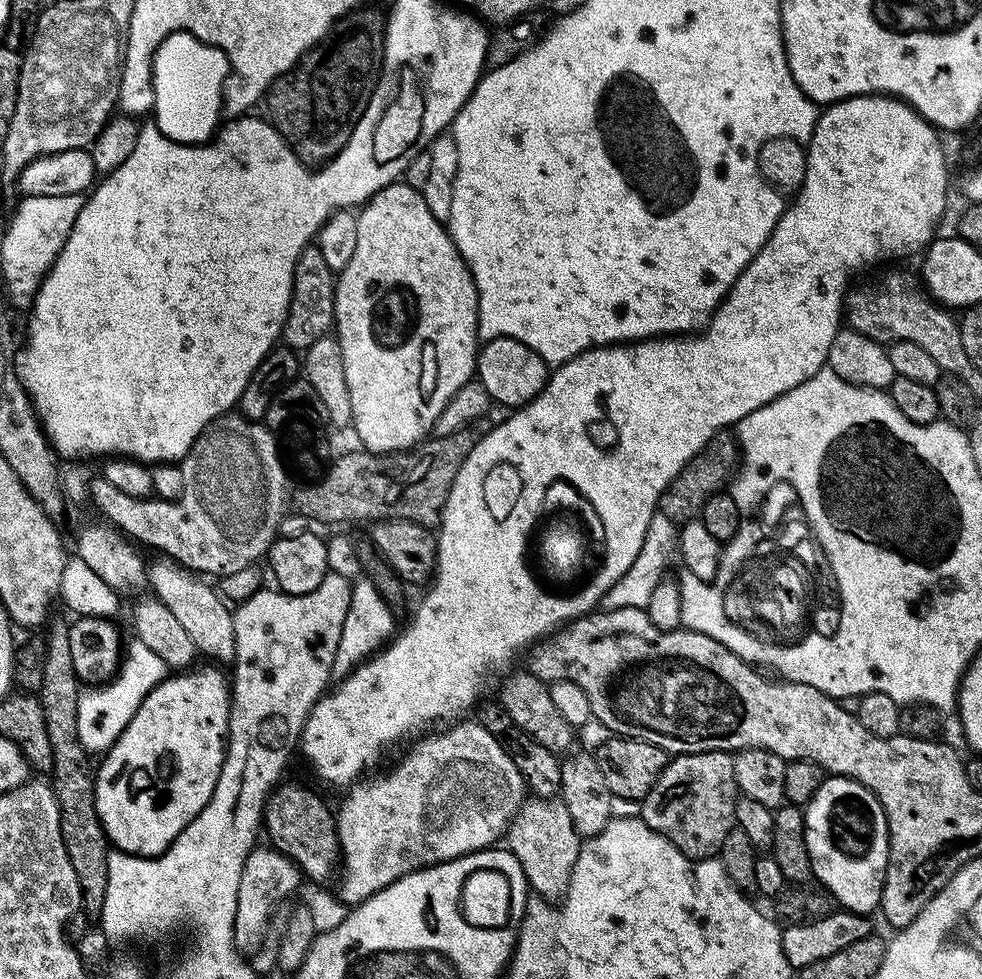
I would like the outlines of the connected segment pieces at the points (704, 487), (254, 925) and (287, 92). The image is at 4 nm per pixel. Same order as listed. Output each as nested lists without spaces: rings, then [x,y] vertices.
[[[721,430],[712,436],[704,449],[684,466],[660,495],[658,512],[672,520],[676,526],[685,524],[687,520],[697,519],[708,499],[716,492],[725,491],[726,485],[733,479],[742,457],[737,437],[732,437],[732,434],[731,431]]]
[[[257,846],[242,866],[242,878],[238,882],[238,906],[234,914],[234,942],[241,954],[255,954],[266,939],[268,923],[276,907],[299,886],[302,873],[293,860],[283,856],[271,846]]]
[[[361,6],[341,16],[319,44],[309,48],[289,72],[273,80],[266,93],[267,115],[305,164],[319,166],[346,146],[376,88],[384,62],[385,27],[383,11]]]

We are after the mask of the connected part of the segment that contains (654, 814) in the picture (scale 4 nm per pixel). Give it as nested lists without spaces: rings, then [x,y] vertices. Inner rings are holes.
[[[685,752],[673,755],[650,794],[646,794],[646,798],[639,805],[639,819],[643,820],[646,826],[650,826],[650,830],[662,834],[671,844],[678,846],[678,850],[682,850],[682,854],[692,860],[719,857],[722,842],[726,842],[726,834],[730,834],[736,822],[738,789],[732,758],[731,752]]]

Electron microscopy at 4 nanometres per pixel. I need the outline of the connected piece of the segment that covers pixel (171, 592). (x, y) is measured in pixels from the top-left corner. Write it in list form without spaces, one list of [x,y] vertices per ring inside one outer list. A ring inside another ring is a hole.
[[[156,558],[147,565],[146,584],[154,593],[157,600],[178,618],[178,623],[186,629],[186,634],[194,642],[197,653],[213,656],[216,660],[235,661],[236,642],[234,640],[234,622],[232,621],[233,609],[229,607],[223,596],[215,587],[212,588],[207,579],[193,574],[181,564],[167,558]]]

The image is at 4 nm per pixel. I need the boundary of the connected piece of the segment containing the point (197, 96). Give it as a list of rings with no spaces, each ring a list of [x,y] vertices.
[[[186,31],[168,35],[159,44],[152,61],[155,92],[152,118],[159,131],[179,144],[199,146],[207,143],[219,125],[224,82],[230,71],[228,59],[220,48],[206,44]]]

